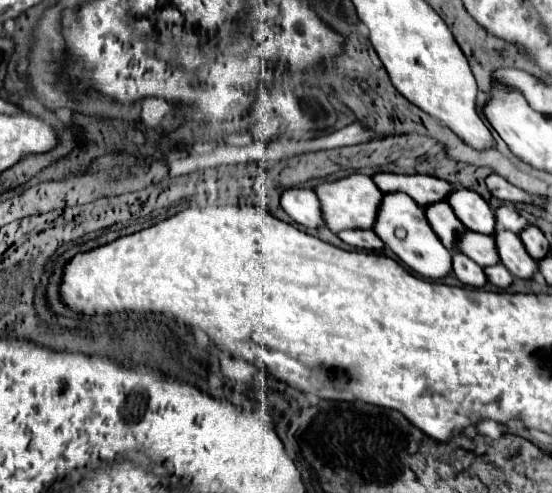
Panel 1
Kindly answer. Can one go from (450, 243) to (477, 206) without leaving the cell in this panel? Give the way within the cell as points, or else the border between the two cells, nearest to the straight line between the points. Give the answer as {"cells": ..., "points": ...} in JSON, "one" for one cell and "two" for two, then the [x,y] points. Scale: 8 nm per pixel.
{"cells":"two","points":[[447,200],[447,203],[453,208],[455,215],[465,224],[468,230]]}

